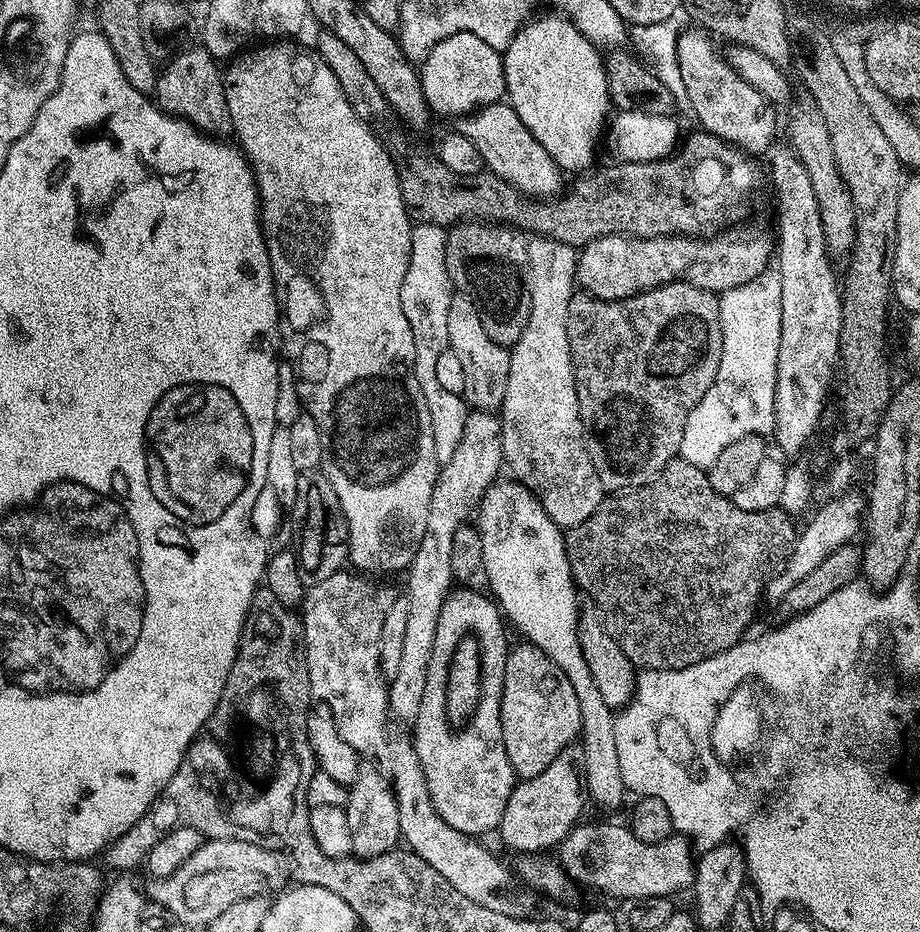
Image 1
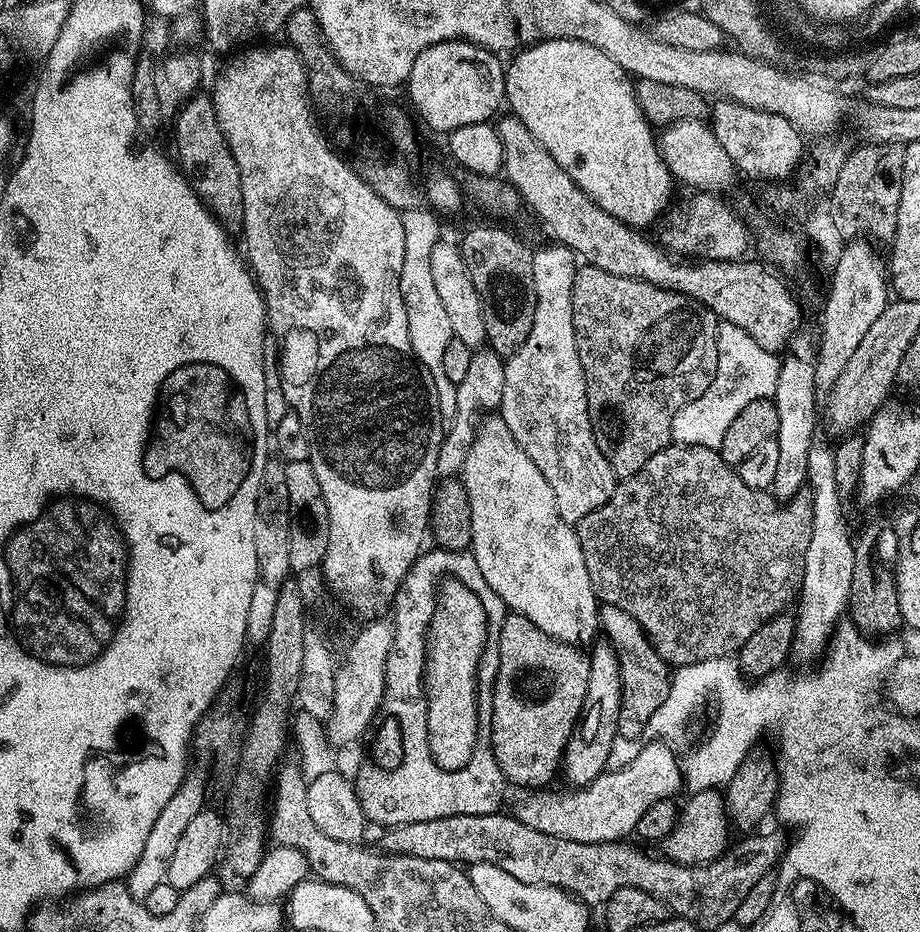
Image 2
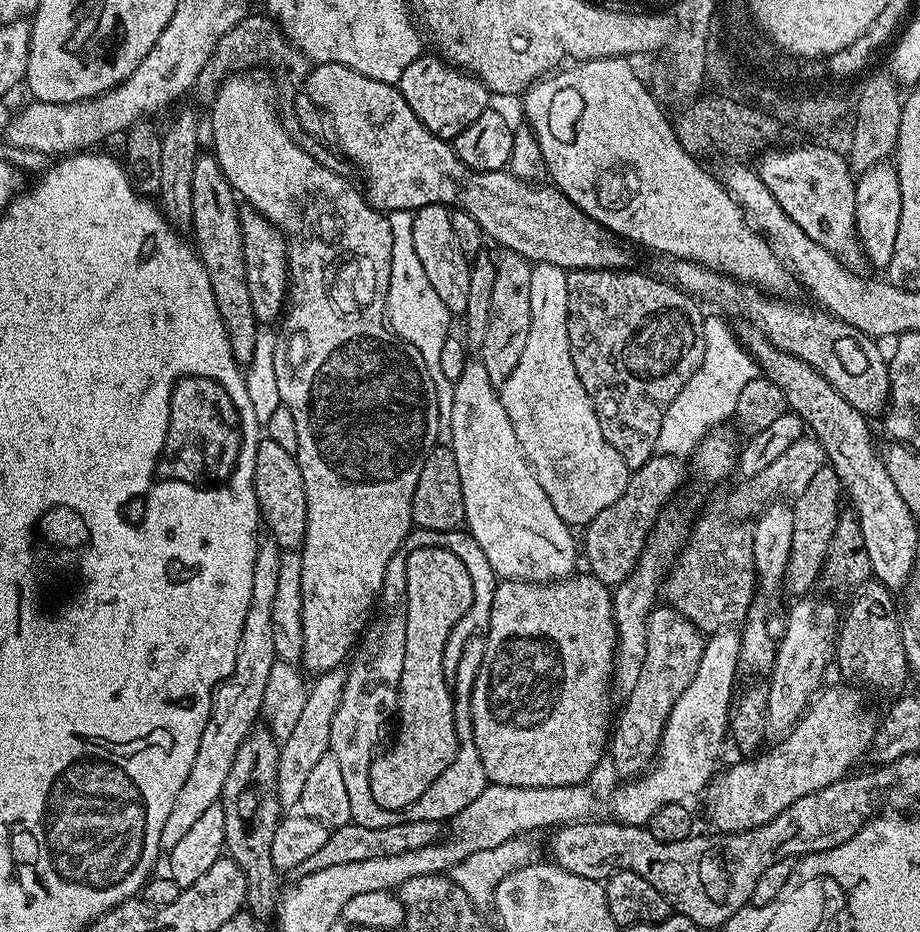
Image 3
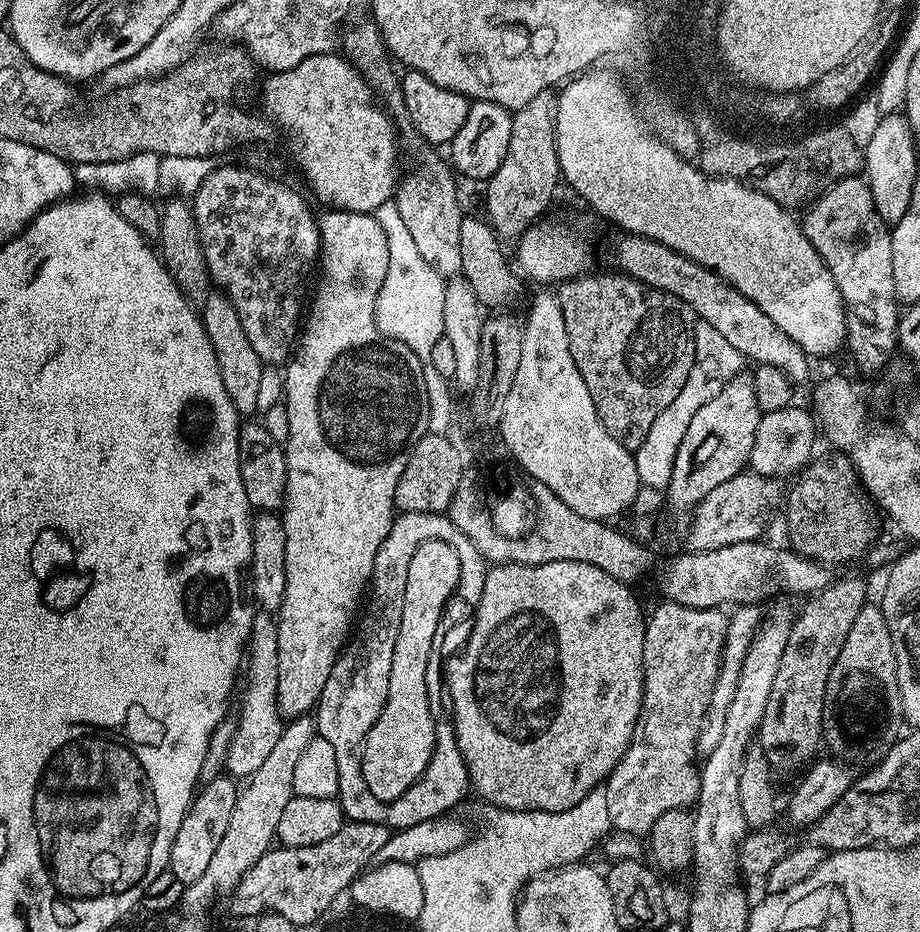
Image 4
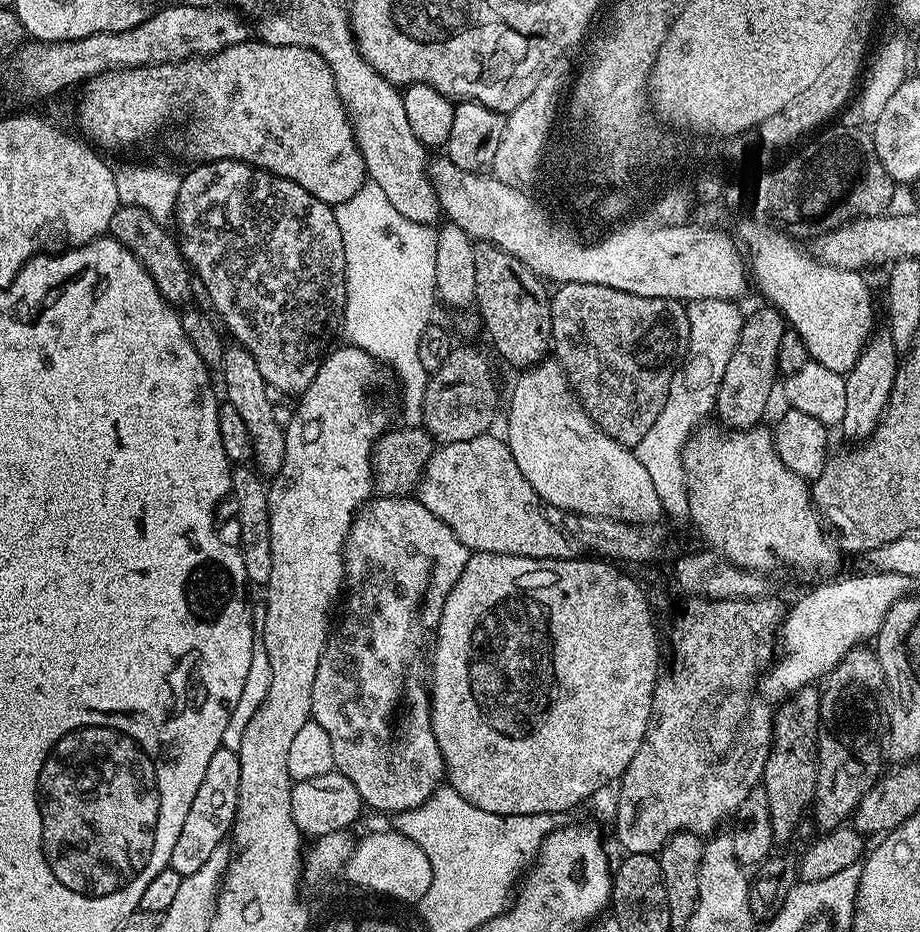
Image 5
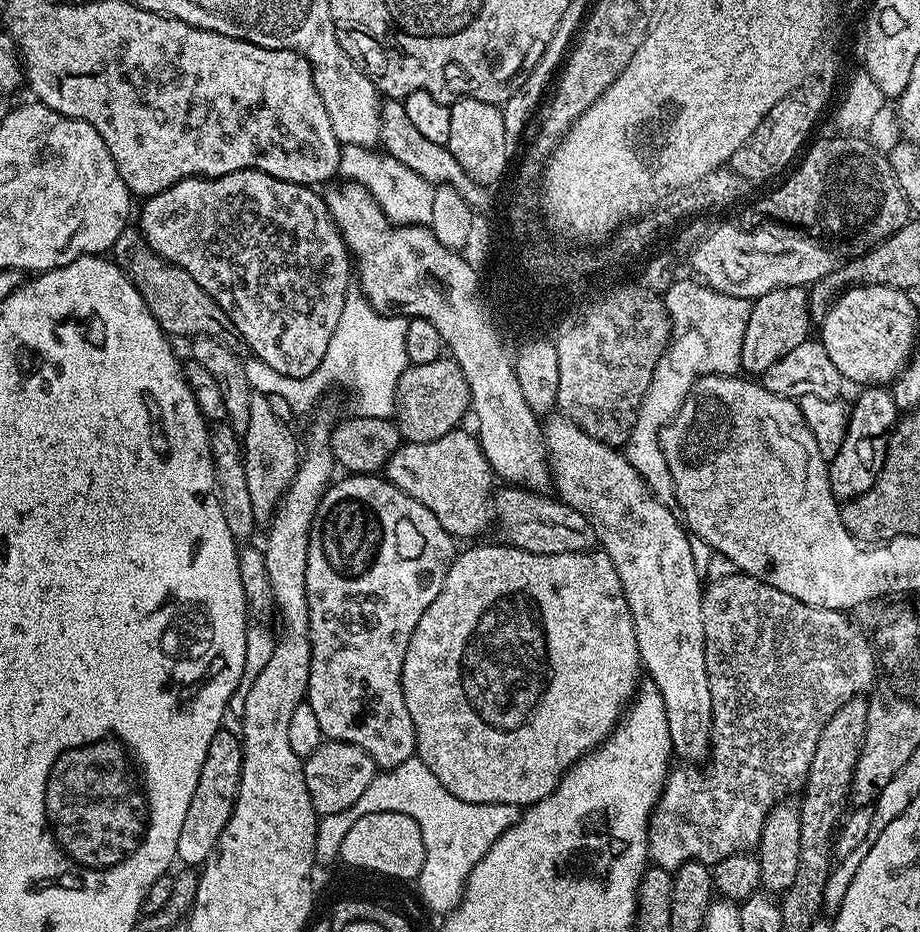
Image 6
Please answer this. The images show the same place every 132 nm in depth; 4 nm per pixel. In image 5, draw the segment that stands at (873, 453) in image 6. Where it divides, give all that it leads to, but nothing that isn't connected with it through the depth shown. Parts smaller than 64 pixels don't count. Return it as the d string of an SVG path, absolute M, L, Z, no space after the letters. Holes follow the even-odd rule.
M877 331L864 347L858 362L854 362L852 369L844 376L846 414L842 414L842 422L838 428L839 431L844 431L848 442L867 440L868 435L880 425L880 419L884 417L884 412L888 409L888 399L894 386L897 367L898 353L894 342L887 331Z

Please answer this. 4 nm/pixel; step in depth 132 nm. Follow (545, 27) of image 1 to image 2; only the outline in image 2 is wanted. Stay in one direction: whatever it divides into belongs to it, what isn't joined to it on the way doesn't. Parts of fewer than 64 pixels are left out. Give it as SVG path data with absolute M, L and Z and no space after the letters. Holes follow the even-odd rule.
M541 40L525 47L523 50L517 51L511 57L511 60L512 65L510 63L507 65L504 74L504 95L507 107L512 107L509 108L511 115L520 119L522 126L526 126L526 130L530 130L530 134L534 134L534 138L548 151L550 158L554 158L554 162L558 162L558 166L562 166L562 170L566 170L566 174L570 174L570 178L574 178L576 185L599 208L606 210L606 214L618 218L623 224L628 225L629 228L637 230L647 229L647 224L654 223L653 225L655 225L661 219L662 214L669 211L670 205L668 203L672 200L674 177L671 170L664 165L664 161L660 158L660 150L657 137L654 135L654 128L649 124L640 109L637 93L634 91L634 84L628 73L620 69L618 62L614 62L614 58L606 58L606 54L602 54L602 50L598 50L581 40Z

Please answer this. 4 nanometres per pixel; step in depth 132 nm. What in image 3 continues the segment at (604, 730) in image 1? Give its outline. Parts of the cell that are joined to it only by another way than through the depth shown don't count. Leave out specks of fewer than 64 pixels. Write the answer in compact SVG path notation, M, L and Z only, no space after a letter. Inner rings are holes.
M469 359L462 370L462 378L452 385L454 406L450 414L452 439L450 447L454 462L458 462L458 478L462 478L462 502L464 503L464 524L466 530L482 546L486 562L496 571L500 580L525 580L531 584L563 582L577 571L578 540L572 537L573 529L554 510L546 490L538 482L534 470L528 464L526 454L514 434L514 426L502 406L497 385L490 382L484 361Z

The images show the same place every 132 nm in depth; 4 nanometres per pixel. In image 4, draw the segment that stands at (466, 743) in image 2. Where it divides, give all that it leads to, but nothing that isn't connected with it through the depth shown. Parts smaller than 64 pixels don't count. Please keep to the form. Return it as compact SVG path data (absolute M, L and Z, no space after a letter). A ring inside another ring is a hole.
M427 540L414 550L410 558L410 566L406 570L406 598L402 601L402 622L398 626L398 642L394 642L394 658L390 658L390 686L386 694L386 702L382 706L382 714L370 726L370 730L364 739L364 745L360 747L360 765L362 766L362 778L379 800L396 800L426 770L430 758L436 749L436 719L430 714L430 698L426 690L426 666L430 662L430 646L434 646L434 630L438 630L438 622L442 618L444 609L456 592L460 581L460 567L458 566L458 554L454 554L454 546L450 546L441 540Z

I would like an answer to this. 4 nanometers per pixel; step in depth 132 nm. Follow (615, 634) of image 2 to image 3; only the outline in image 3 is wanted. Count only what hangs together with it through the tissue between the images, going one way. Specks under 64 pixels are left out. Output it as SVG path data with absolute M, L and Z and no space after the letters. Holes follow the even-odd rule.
M657 606L652 609L648 618L646 662L642 662L642 674L638 674L634 690L630 690L623 701L620 725L617 728L615 725L610 736L610 758L620 777L635 777L641 770L647 769L650 761L659 753L660 735L664 732L670 710L678 702L686 686L690 686L698 670L698 662L702 662L704 641L705 637L700 629L695 628L675 608Z

